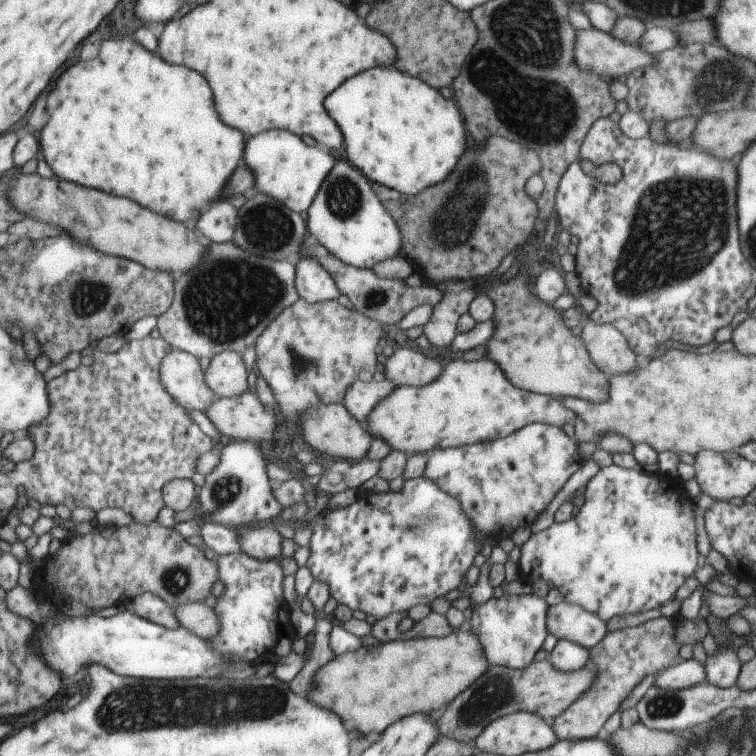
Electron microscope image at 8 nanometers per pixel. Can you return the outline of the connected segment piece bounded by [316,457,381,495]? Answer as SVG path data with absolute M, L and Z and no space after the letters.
M366 457L359 461L335 459L328 463L335 481L328 484L328 474L324 473L316 486L331 495L350 488L361 490L366 480L372 478L380 470L380 463L381 460L370 460Z

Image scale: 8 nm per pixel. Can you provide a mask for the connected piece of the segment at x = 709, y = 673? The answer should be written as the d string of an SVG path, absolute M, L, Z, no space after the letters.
M720 646L712 656L708 656L705 663L706 680L718 688L732 688L737 684L742 664L735 648Z

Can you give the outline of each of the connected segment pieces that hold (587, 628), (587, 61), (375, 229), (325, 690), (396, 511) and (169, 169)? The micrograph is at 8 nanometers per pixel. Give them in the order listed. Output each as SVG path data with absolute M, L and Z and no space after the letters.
M564 601L549 607L546 612L547 634L552 634L557 640L580 644L589 651L604 638L606 623L596 614L586 612L582 606Z
M596 29L576 30L576 42L574 42L574 62L576 68L600 75L603 78L617 78L619 76L628 76L631 72L648 67L650 64L656 64L656 58L653 54L644 52L637 44L626 44L623 40L618 40L610 33L602 32Z
M336 160L330 174L324 178L321 190L306 210L308 237L320 243L338 260L361 269L372 269L382 260L400 256L403 236L384 208L379 196L372 190L372 182L360 170L346 160Z
M463 627L444 638L403 638L374 648L361 647L354 652L335 655L328 664L314 672L314 686L308 690L308 700L320 704L322 708L334 710L338 716L342 716L346 728L358 728L366 736L371 732L384 732L390 724L416 712L438 713L458 694L464 693L490 665L478 637L470 633L467 627Z
M424 477L405 480L398 492L361 494L350 506L321 513L310 526L310 556L306 566L313 579L328 584L330 596L340 605L349 606L353 611L362 610L379 619L417 604L430 607L436 598L458 588L483 546L476 538L476 526L464 516L458 500L452 500L451 495Z
M106 40L100 46L100 56L92 58L92 60L80 60L78 64L74 64L72 68L68 68L62 78L56 84L56 90L48 96L46 108L50 110L50 120L48 124L42 128L40 134L40 154L44 156L44 161L49 168L58 176L64 178L65 181L70 180L74 184L84 184L84 186L92 186L98 190L104 190L108 194L116 194L116 196L126 196L130 200L136 200L138 204L164 214L164 216L172 216L172 220L183 222L196 222L204 210L209 209L214 202L224 201L224 188L228 184L228 180L232 178L232 172L235 171L236 166L240 166L240 158L244 154L244 144L247 139L243 132L226 126L214 106L214 92L208 84L208 80L184 66L174 66L168 64L159 54L146 50L144 46L132 40Z

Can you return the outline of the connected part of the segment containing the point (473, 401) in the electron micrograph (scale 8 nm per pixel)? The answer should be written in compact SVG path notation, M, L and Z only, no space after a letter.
M482 357L476 362L451 361L430 384L394 388L370 412L364 428L368 428L374 440L388 442L391 451L410 456L498 440L530 422L563 427L564 424L578 423L579 419L557 397L534 394L512 386L496 362Z

